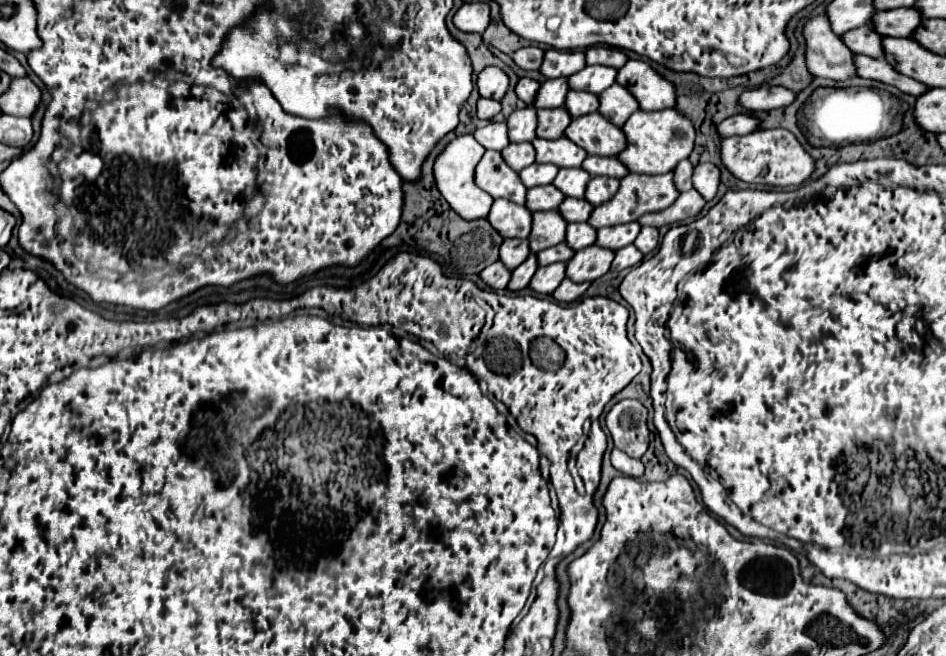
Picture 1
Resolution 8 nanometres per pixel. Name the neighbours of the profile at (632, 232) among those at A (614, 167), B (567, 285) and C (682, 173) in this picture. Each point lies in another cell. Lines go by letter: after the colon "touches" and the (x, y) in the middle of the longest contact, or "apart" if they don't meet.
A: apart
B: apart
C: apart

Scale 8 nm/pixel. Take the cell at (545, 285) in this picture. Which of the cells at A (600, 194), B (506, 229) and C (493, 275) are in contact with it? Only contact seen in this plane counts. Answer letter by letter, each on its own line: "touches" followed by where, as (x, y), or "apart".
A: apart
B: apart
C: apart

